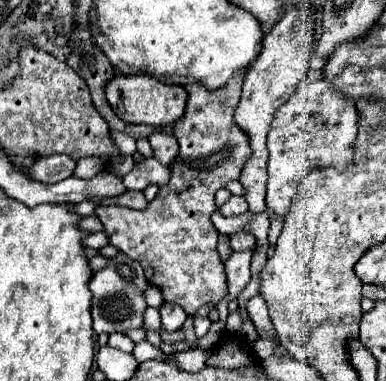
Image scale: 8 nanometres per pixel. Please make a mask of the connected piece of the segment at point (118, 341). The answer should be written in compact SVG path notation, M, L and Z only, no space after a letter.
M112 333L108 345L110 347L116 347L120 351L126 351L126 353L132 353L132 349L134 349L134 343L126 335L122 335L122 333Z

